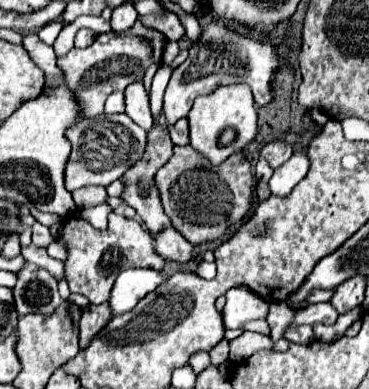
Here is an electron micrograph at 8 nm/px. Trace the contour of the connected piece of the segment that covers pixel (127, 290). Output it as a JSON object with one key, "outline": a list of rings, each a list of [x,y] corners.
{"outline":[[[131,268],[123,270],[113,286],[109,306],[113,314],[125,314],[137,306],[145,294],[153,292],[159,284],[165,282],[165,276],[161,272],[149,272],[143,268]]]}

